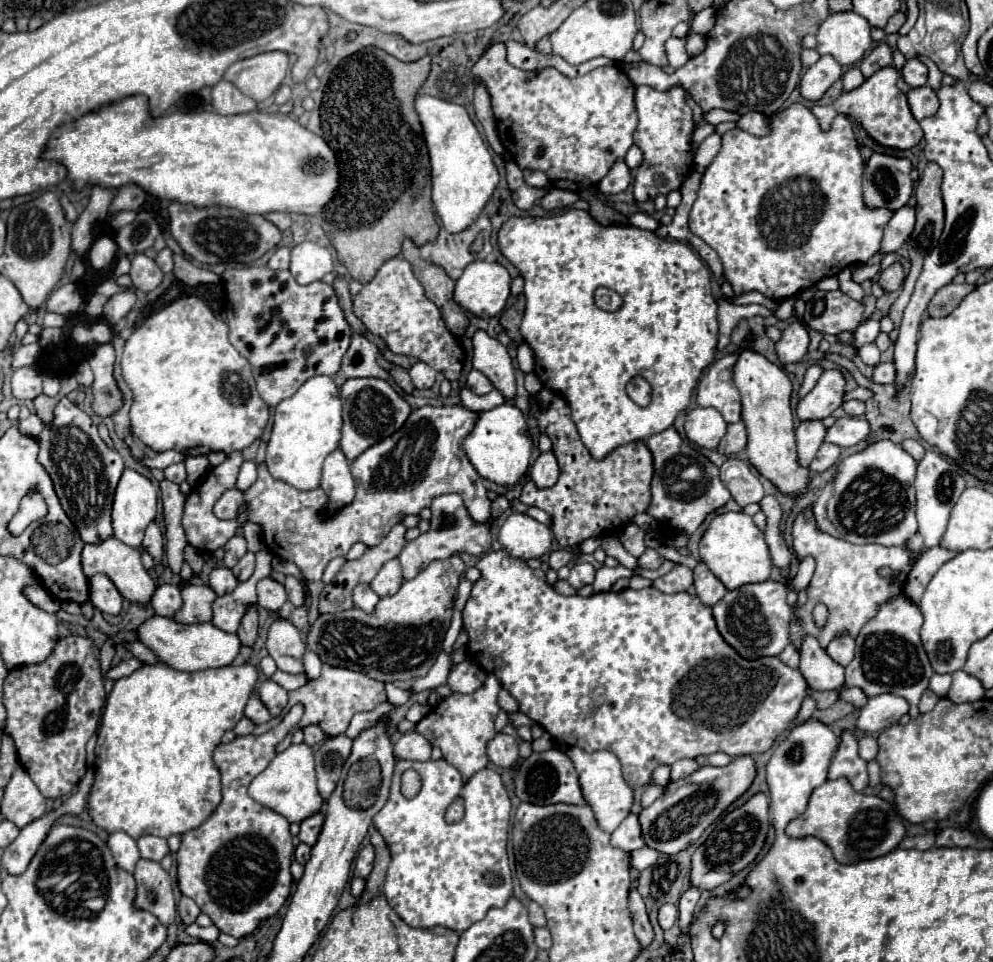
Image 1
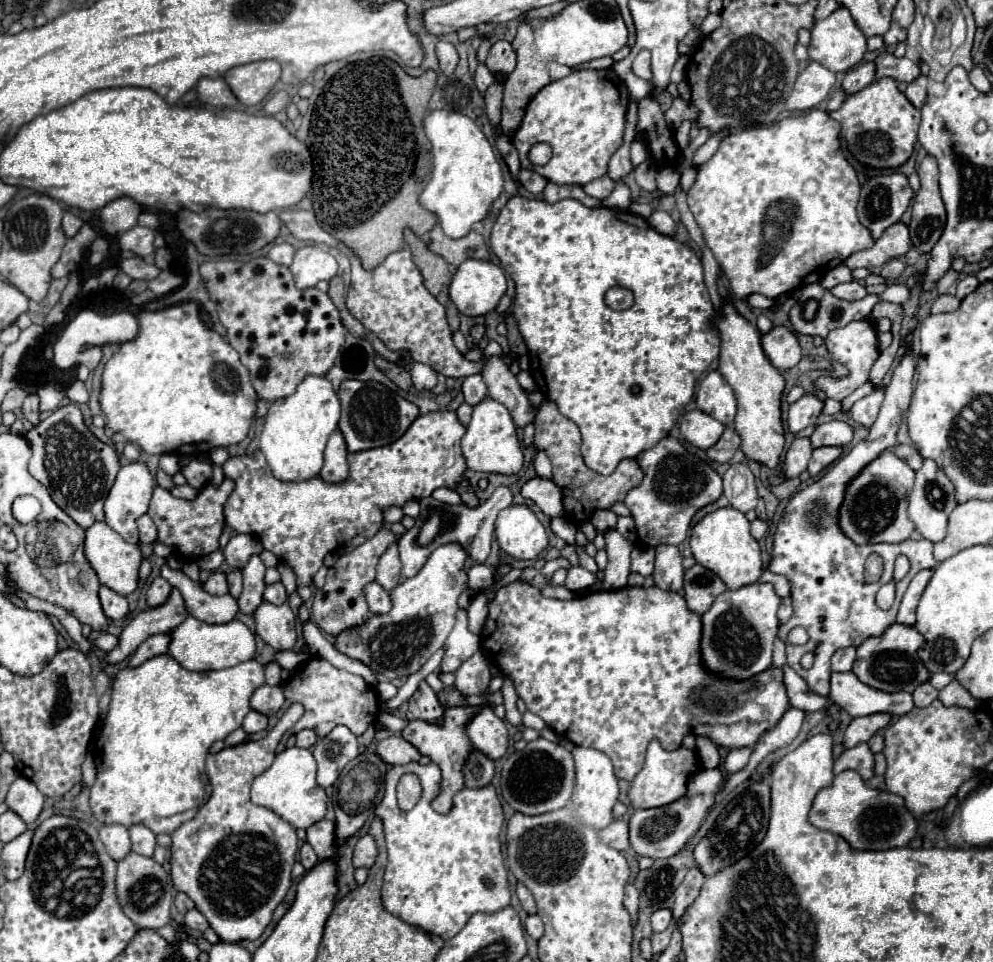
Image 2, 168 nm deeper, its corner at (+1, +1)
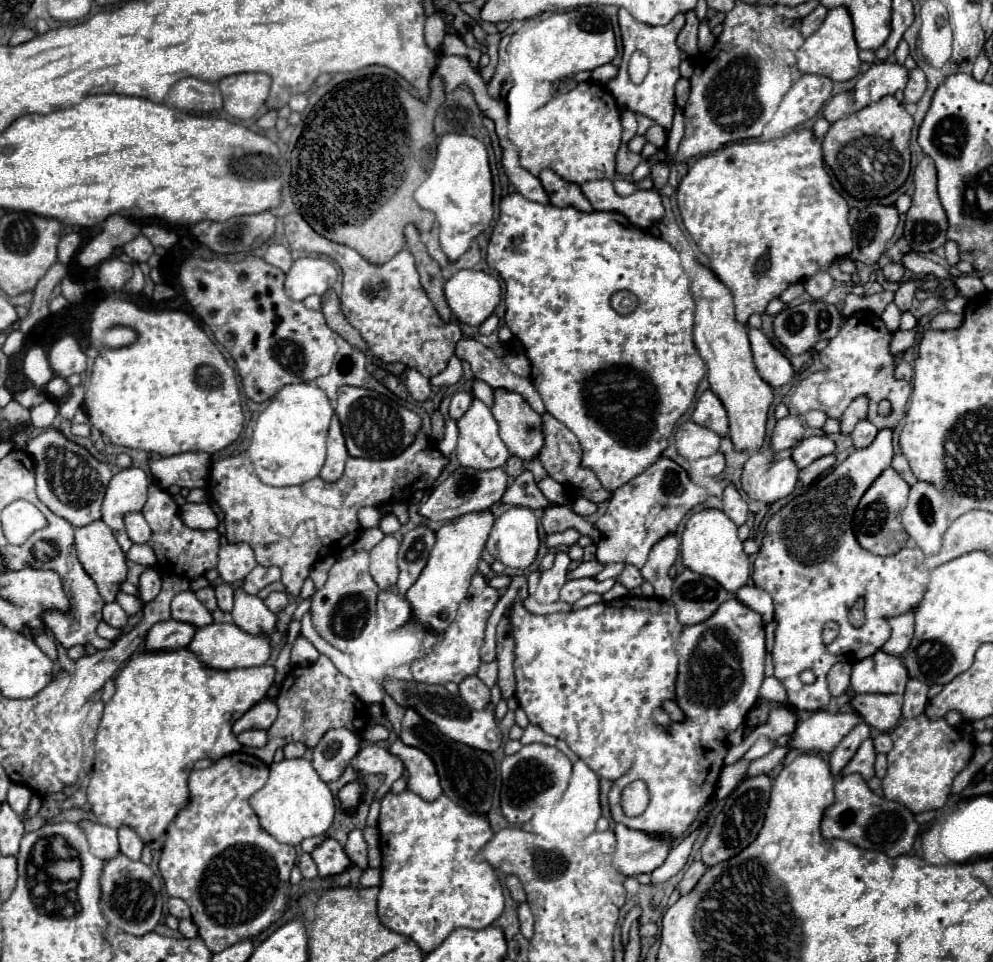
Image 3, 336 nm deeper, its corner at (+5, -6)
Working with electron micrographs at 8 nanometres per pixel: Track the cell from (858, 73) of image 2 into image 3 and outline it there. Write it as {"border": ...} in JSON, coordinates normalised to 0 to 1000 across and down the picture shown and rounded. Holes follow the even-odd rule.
{"border":[[[856,94],[838,100],[836,106],[832,108],[828,121],[830,121],[836,129],[842,127],[842,125],[846,125],[846,123],[850,123],[850,119],[854,116],[854,106],[858,106],[858,96],[856,96]]]}

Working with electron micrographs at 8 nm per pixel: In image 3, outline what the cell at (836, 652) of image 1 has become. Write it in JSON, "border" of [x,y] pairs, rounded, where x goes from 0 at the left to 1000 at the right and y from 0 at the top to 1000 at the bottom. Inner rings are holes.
{"border":[[[844,688],[836,694],[832,707],[838,723],[846,723],[856,717],[856,701],[858,701],[858,692],[854,688]]]}

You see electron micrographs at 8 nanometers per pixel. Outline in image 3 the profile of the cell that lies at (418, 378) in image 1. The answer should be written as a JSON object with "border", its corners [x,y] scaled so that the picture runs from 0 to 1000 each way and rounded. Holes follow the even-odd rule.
{"border":[[[411,385],[409,401],[411,401],[411,407],[415,410],[415,414],[421,418],[427,418],[433,412],[433,397],[421,385]]]}

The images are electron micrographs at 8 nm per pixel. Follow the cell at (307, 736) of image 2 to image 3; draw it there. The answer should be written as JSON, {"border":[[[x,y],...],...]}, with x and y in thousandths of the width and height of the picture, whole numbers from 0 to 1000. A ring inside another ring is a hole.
{"border":[[[292,771],[286,775],[286,788],[302,788],[308,782],[308,775],[304,771]]]}

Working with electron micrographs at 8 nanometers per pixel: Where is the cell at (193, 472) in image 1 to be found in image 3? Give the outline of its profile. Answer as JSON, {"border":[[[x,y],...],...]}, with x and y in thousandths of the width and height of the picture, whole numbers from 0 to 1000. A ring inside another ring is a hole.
{"border":[[[189,470],[151,478],[151,491],[163,507],[205,507],[209,501],[209,486],[211,474],[205,470]]]}

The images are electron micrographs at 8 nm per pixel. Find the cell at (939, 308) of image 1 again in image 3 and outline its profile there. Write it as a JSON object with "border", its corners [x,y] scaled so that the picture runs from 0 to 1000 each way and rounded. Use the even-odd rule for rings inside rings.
{"border":[[[947,324],[939,331],[937,339],[939,343],[963,343],[967,341],[971,328],[969,326],[959,326],[959,324]]]}

